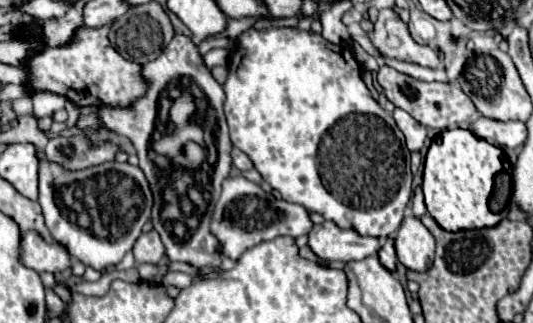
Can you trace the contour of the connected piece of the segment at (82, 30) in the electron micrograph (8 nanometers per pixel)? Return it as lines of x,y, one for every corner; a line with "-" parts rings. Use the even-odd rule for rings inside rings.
85,23
75,29
71,39
63,45
47,45
45,35
39,27
21,27
17,37
19,39
39,39
41,45
33,51
25,61
27,71
27,93
37,91
51,91
57,95
67,97
77,107
97,105
97,107
131,107
139,97
143,97
149,89
149,83
141,77
141,65
125,59
119,51
111,47
109,41
111,23
103,27
87,27

